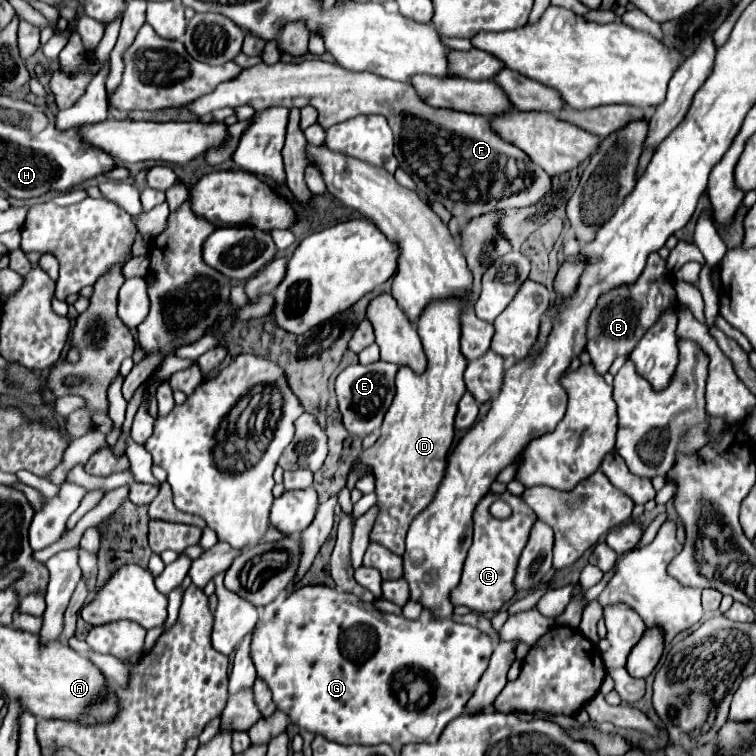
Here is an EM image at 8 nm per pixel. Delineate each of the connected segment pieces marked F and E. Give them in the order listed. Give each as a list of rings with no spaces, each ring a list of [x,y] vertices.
[[[304,59],[300,63],[274,63],[274,65],[258,63],[250,69],[244,69],[236,79],[220,83],[214,93],[194,101],[192,105],[188,105],[188,109],[202,117],[222,107],[240,107],[240,105],[252,105],[256,111],[264,111],[268,107],[278,107],[278,105],[288,109],[292,107],[302,109],[306,105],[312,105],[318,111],[318,123],[324,129],[336,123],[354,119],[358,115],[370,115],[370,113],[384,115],[396,137],[394,153],[400,167],[414,179],[418,191],[422,191],[430,201],[442,203],[458,219],[474,219],[484,213],[494,213],[494,211],[500,211],[502,205],[504,209],[526,207],[530,203],[540,201],[550,191],[550,175],[546,175],[540,167],[536,167],[530,161],[530,157],[524,155],[524,151],[500,139],[490,129],[490,123],[486,117],[452,111],[452,109],[430,107],[418,99],[416,91],[412,91],[408,83],[396,83],[380,75],[344,71],[344,67],[322,59]]]
[[[376,361],[370,365],[350,365],[346,367],[338,379],[336,379],[336,395],[338,395],[338,407],[342,413],[342,421],[344,427],[358,435],[358,437],[366,437],[368,433],[374,433],[376,429],[380,429],[382,419],[394,399],[396,393],[396,373],[398,367],[394,363],[388,361]]]

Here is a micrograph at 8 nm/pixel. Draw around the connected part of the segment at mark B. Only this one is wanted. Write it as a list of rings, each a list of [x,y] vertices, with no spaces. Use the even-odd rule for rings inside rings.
[[[652,253],[644,273],[634,285],[624,285],[602,295],[598,307],[592,311],[588,321],[588,353],[594,369],[600,375],[606,375],[616,357],[630,355],[640,337],[656,323],[660,313],[674,303],[674,299],[674,279],[666,269],[666,261],[658,253]]]

